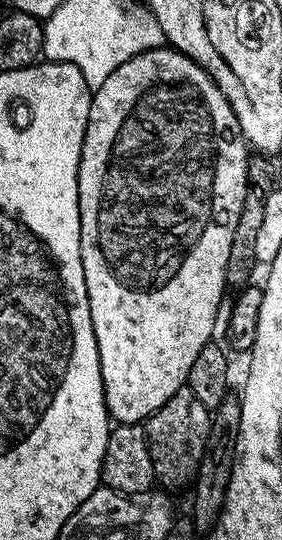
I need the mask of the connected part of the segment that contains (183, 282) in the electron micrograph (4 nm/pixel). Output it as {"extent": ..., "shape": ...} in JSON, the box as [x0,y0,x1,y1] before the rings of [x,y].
{"extent":[77,46,251,424],"shape":[[[172,46],[148,48],[123,62],[102,84],[96,85],[77,175],[81,257],[87,282],[87,298],[91,306],[91,322],[99,350],[105,405],[110,417],[117,424],[141,424],[148,420],[151,413],[159,410],[159,406],[163,406],[163,402],[167,402],[171,394],[186,387],[191,362],[195,362],[199,350],[203,350],[203,346],[214,339],[213,327],[217,324],[221,295],[227,291],[225,267],[227,257],[231,254],[231,238],[235,234],[235,222],[239,222],[239,210],[243,210],[243,202],[249,189],[250,159],[251,152],[241,135],[239,122],[219,86],[195,61]]]}

